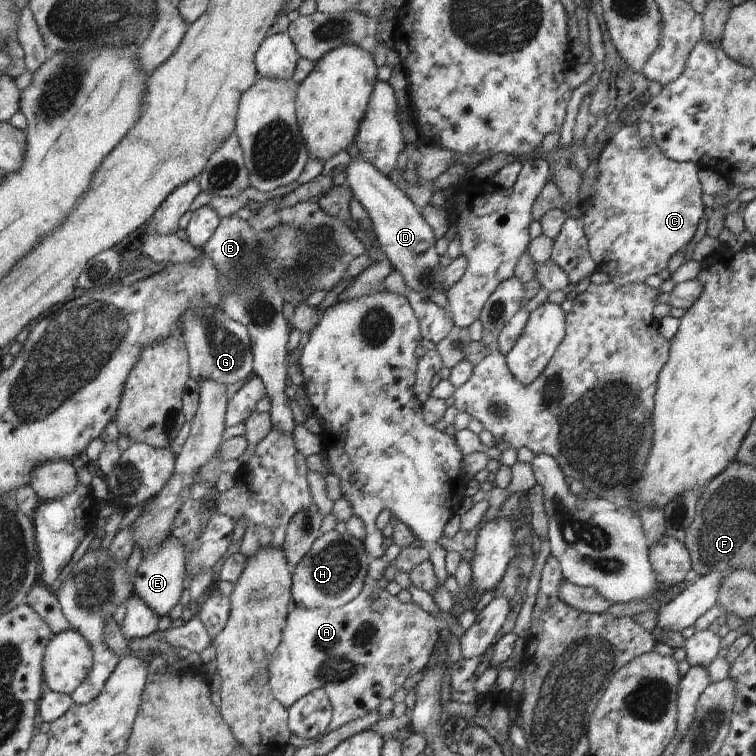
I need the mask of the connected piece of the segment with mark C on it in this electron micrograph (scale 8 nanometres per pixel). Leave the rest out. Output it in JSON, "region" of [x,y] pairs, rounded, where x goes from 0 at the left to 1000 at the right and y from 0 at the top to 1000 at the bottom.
{"region":[[[843,165],[817,171],[795,198],[790,213],[788,235],[778,259],[765,270],[769,284],[762,288],[774,307],[788,358],[802,360],[815,378],[852,374],[862,362],[880,364],[884,345],[907,328],[931,286],[929,247],[922,231],[926,221],[917,214],[884,209],[865,187],[852,193]]]}

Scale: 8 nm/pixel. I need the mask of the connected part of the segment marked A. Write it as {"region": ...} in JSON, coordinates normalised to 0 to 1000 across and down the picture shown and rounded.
{"region":[[[481,774],[468,794],[442,807],[405,806],[389,795],[381,803],[373,844],[354,885],[356,906],[365,926],[380,938],[407,917],[430,913],[440,937],[434,970],[500,939],[540,897],[558,890],[581,844],[582,819],[546,796],[532,798],[499,774]]]}

